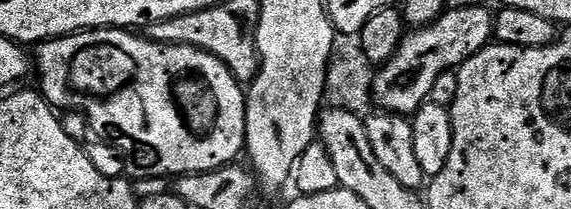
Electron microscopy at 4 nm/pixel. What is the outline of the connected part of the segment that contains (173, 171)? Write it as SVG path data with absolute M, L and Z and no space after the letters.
M99 27L97 31L80 31L77 35L65 35L59 39L48 39L37 44L38 59L36 55L36 71L42 74L41 94L47 103L55 109L61 107L79 107L86 114L90 127L102 139L123 147L126 151L134 151L134 163L126 167L125 174L135 180L152 177L181 177L183 175L196 175L200 171L214 171L235 162L239 154L243 154L246 145L246 95L243 84L239 83L226 66L215 56L195 47L184 45L168 45L157 43L142 33L135 33L130 29L116 27Z

